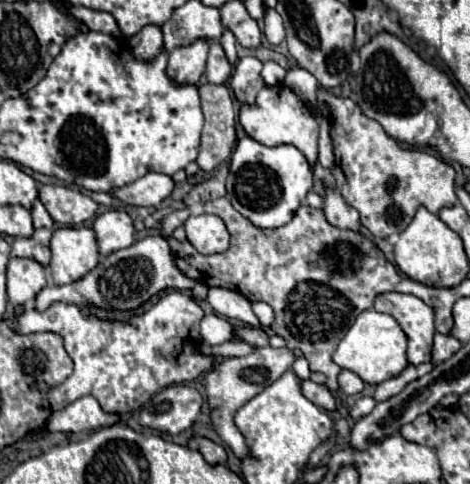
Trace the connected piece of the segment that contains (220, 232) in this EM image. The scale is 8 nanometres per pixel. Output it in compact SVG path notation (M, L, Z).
M192 215L184 223L186 237L194 245L194 249L202 255L222 253L228 249L230 235L224 221L216 215Z

